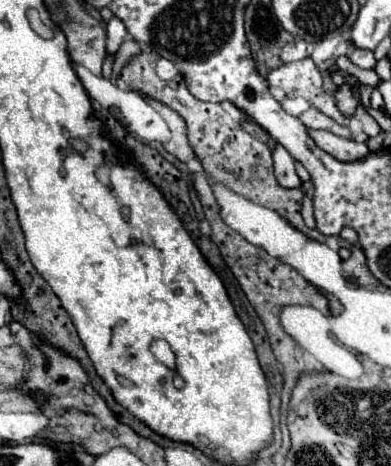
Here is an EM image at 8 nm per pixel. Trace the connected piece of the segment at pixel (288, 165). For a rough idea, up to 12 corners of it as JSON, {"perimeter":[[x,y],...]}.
{"perimeter":[[281,144],[273,150],[275,178],[283,188],[299,188],[295,160]]}

